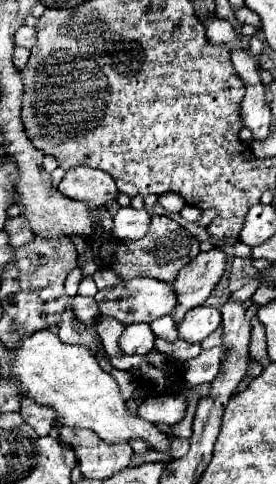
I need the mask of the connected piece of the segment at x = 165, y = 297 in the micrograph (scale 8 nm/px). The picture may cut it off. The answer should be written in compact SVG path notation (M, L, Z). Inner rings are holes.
M137 277L137 279L129 279L129 281L121 281L115 287L109 289L101 289L95 295L95 301L99 305L101 315L109 315L115 317L117 321L129 325L129 323L151 323L163 315L171 315L175 305L177 305L177 295L171 287L171 283L163 283L159 279L145 279L145 277Z

